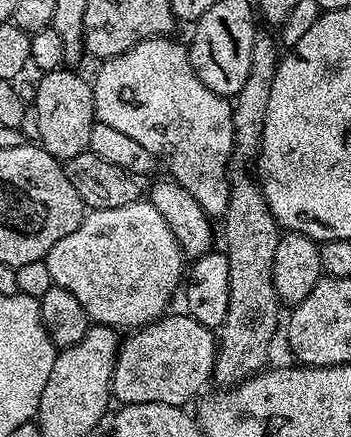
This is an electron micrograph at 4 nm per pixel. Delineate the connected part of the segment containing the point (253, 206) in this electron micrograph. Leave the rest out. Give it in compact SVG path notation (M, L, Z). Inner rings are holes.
M266 30L257 31L254 46L251 47L249 77L232 104L235 142L227 164L228 205L222 217L222 248L227 252L230 262L230 310L226 310L226 322L218 330L216 365L212 371L215 383L220 383L217 384L220 386L235 386L261 371L269 363L268 351L272 348L276 327L279 324L281 327L282 324L282 305L274 290L274 250L280 241L282 229L276 223L254 175L267 103L270 102L274 74L280 61L280 50L275 37L264 31Z

